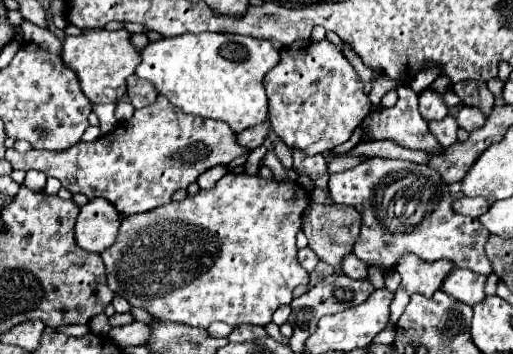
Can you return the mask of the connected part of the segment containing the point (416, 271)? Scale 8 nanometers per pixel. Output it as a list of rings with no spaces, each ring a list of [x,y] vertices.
[[[409,253],[399,261],[395,271],[401,275],[401,285],[395,291],[395,297],[391,303],[391,323],[393,325],[405,311],[413,293],[431,297],[437,289],[441,289],[445,275],[449,275],[449,271],[453,271],[453,263],[449,263],[447,259],[425,263],[419,257]]]

